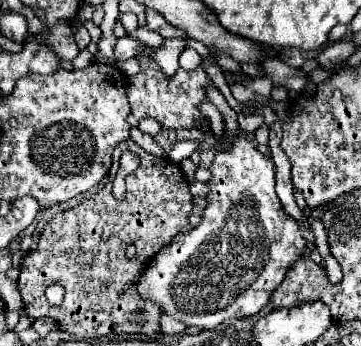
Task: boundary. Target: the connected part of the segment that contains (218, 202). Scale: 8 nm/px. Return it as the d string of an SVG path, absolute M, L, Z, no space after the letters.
M238 136L230 150L216 152L210 172L210 192L206 196L200 224L186 234L176 234L170 244L146 262L136 280L138 296L158 304L164 314L200 330L216 328L232 316L258 314L268 304L274 288L284 280L290 264L294 264L308 246L296 220L284 212L274 192L274 164L258 152L250 140Z

